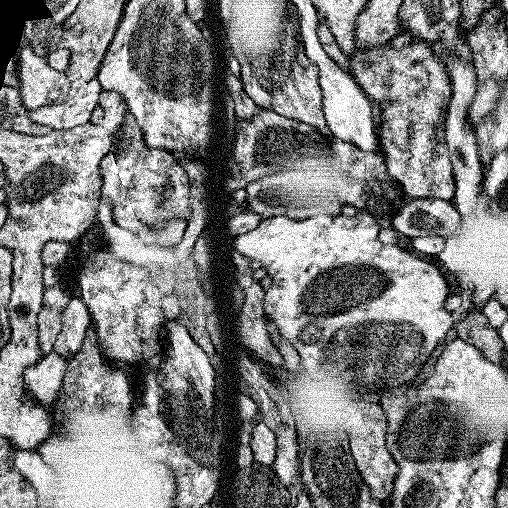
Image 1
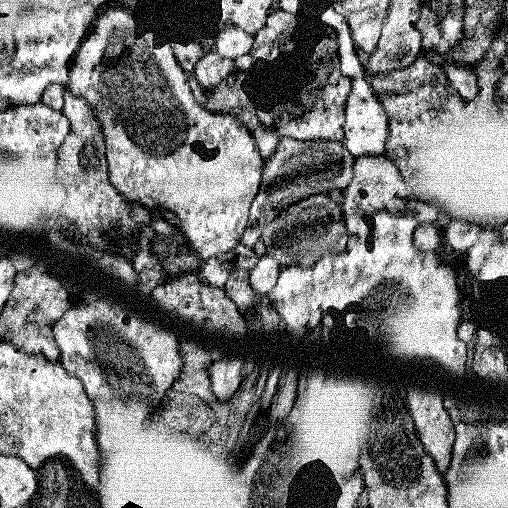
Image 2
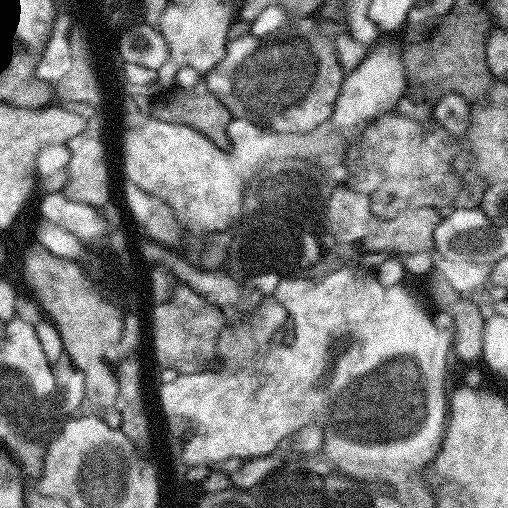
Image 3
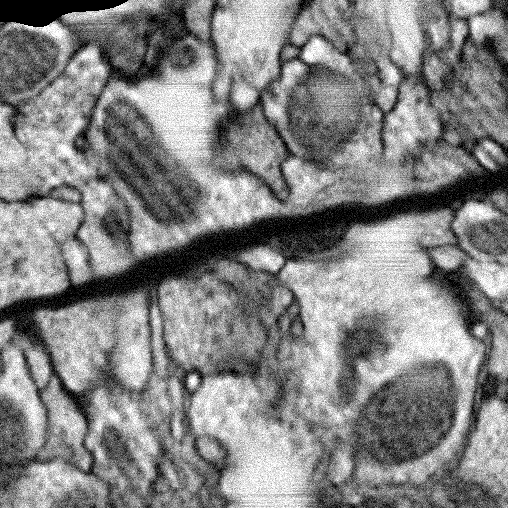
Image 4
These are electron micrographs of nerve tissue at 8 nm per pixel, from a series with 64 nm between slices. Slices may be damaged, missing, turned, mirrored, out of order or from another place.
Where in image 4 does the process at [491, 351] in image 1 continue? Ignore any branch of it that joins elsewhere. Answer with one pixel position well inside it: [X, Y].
[506, 345]

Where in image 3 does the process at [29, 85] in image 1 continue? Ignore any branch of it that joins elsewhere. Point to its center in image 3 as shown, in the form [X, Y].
[24, 0]

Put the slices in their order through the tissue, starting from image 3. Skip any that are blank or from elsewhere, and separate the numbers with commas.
3, 4, 2, 1

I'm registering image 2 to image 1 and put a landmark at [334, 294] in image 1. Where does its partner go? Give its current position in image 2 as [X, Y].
[376, 325]

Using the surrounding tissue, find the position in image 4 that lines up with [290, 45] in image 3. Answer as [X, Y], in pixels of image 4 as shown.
[334, 79]

